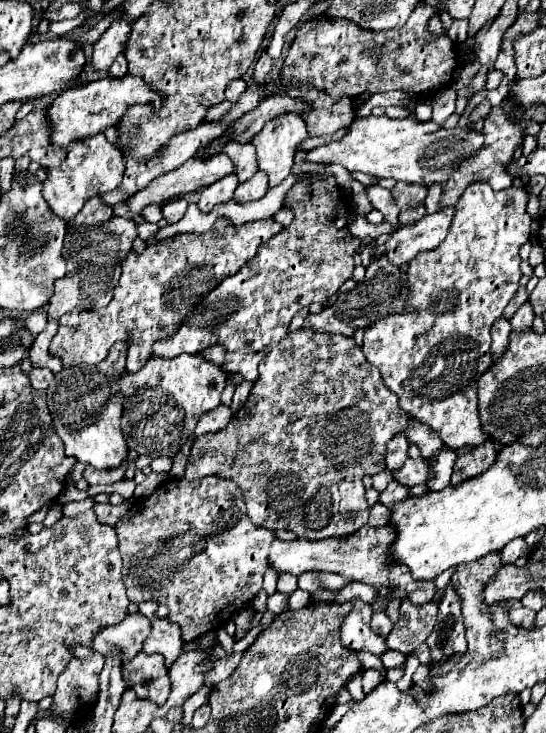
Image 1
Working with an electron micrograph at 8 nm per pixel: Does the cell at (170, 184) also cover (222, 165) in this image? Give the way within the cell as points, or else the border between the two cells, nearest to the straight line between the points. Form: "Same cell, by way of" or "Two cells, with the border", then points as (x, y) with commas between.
Same cell, by way of (195, 172)

